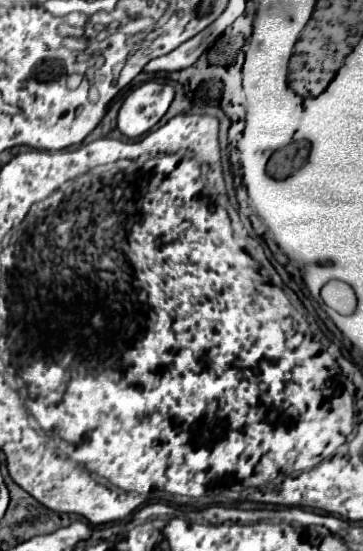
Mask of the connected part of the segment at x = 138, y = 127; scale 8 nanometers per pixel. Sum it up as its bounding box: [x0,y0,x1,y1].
[117,82,175,138]

